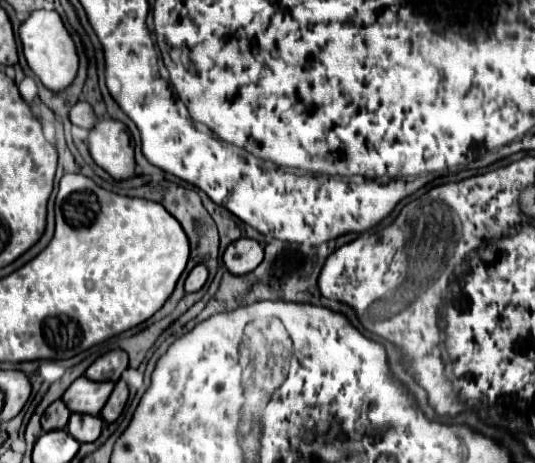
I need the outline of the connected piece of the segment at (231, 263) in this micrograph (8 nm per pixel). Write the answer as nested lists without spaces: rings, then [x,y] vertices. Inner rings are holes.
[[[237,239],[225,249],[223,261],[233,275],[251,273],[263,261],[263,247],[255,239]]]

